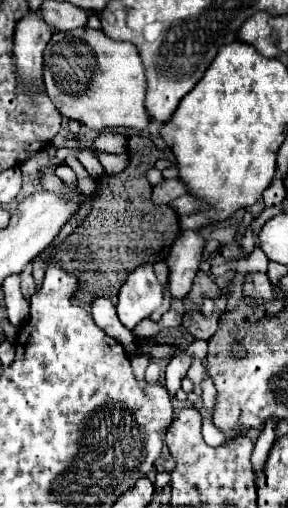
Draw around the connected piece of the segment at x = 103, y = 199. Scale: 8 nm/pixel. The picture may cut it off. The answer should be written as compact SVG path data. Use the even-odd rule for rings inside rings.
M137 136L129 142L131 162L121 174L105 176L105 188L99 198L93 200L93 210L81 226L77 226L63 244L55 246L49 256L39 254L47 260L47 266L61 264L69 274L79 280L79 290L73 298L89 304L95 298L109 298L117 302L117 292L125 284L127 276L141 264L155 264L169 256L175 238L181 234L179 216L171 206L155 206L151 202L151 184L145 174L165 154L153 146L149 138Z

